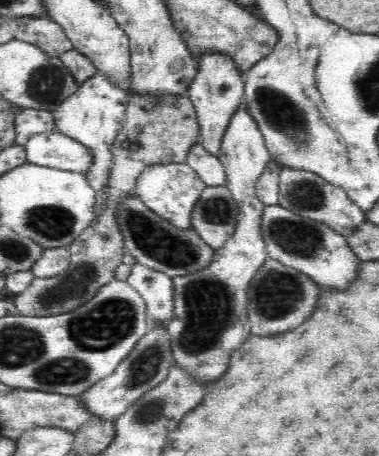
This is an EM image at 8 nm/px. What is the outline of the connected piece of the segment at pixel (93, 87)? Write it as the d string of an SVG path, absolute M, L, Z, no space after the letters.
M95 72L87 80L83 82L77 89L75 94L72 94L64 100L55 110L52 110L54 131L59 131L61 134L73 138L86 150L90 150L90 165L84 172L86 181L89 183L93 193L95 193L95 202L93 202L93 222L90 225L98 222L98 219L106 212L109 203L108 191L109 178L111 178L111 166L115 162L115 153L113 153L113 144L125 122L125 111L129 102L128 92L122 92L116 84L112 84L106 80L102 74Z

